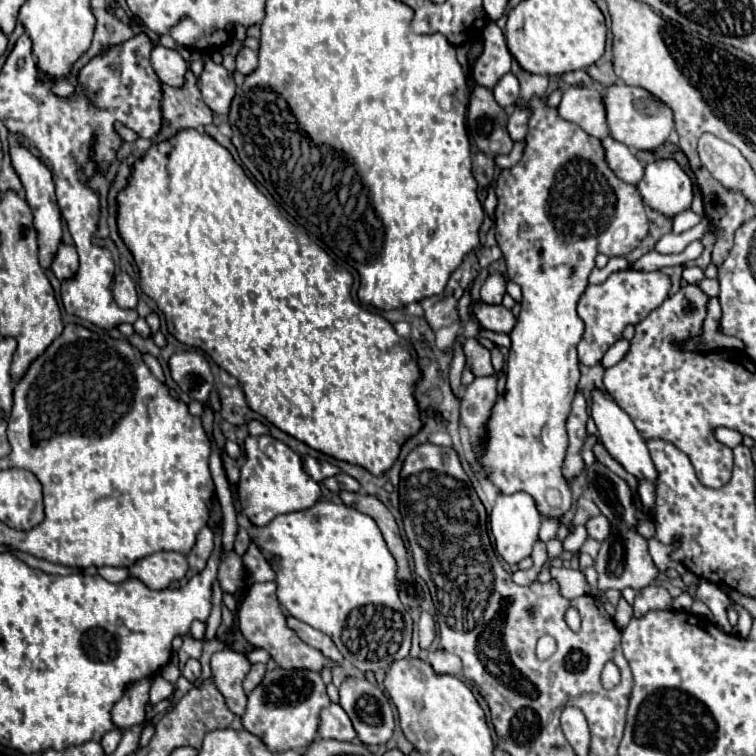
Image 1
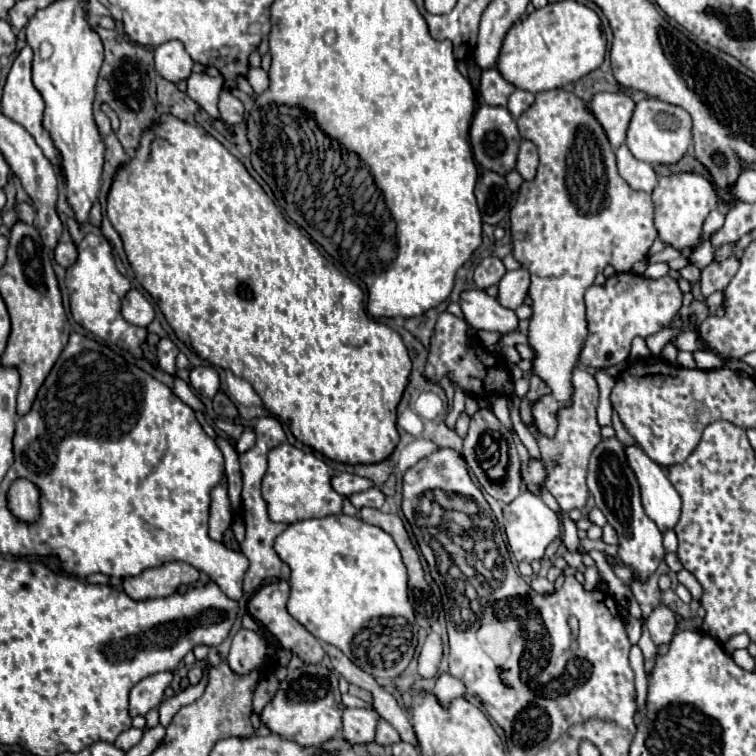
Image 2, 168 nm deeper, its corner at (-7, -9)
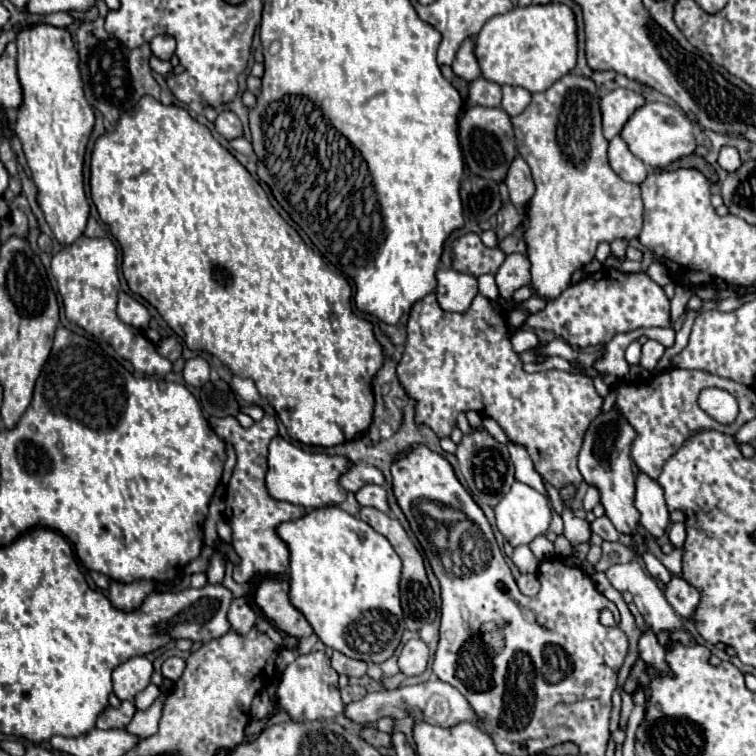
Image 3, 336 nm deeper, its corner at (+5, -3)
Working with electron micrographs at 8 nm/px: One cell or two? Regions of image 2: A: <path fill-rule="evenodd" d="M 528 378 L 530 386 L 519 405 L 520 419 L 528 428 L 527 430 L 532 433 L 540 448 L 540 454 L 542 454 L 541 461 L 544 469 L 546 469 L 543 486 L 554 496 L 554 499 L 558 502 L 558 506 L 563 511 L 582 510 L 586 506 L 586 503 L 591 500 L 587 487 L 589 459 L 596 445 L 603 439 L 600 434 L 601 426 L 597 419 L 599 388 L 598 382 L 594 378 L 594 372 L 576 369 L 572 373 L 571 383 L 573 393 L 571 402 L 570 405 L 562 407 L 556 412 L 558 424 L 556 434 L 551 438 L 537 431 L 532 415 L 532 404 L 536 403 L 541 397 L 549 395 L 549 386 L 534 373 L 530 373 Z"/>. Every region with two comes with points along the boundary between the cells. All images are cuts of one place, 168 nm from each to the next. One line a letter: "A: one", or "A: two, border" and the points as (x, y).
A: one

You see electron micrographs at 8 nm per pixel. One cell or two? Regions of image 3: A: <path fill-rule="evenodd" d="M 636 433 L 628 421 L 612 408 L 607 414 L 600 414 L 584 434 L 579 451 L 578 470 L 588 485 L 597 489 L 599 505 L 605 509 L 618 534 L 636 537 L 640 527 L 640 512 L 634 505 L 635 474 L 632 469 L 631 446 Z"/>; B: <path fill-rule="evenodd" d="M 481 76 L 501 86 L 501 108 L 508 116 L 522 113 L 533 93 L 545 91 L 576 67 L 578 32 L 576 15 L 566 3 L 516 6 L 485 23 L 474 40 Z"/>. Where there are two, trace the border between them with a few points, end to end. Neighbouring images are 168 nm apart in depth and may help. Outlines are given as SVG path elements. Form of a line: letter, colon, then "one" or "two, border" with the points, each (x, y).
A: one
B: two, border (501, 86), (503, 84), (522, 86), (531, 94)

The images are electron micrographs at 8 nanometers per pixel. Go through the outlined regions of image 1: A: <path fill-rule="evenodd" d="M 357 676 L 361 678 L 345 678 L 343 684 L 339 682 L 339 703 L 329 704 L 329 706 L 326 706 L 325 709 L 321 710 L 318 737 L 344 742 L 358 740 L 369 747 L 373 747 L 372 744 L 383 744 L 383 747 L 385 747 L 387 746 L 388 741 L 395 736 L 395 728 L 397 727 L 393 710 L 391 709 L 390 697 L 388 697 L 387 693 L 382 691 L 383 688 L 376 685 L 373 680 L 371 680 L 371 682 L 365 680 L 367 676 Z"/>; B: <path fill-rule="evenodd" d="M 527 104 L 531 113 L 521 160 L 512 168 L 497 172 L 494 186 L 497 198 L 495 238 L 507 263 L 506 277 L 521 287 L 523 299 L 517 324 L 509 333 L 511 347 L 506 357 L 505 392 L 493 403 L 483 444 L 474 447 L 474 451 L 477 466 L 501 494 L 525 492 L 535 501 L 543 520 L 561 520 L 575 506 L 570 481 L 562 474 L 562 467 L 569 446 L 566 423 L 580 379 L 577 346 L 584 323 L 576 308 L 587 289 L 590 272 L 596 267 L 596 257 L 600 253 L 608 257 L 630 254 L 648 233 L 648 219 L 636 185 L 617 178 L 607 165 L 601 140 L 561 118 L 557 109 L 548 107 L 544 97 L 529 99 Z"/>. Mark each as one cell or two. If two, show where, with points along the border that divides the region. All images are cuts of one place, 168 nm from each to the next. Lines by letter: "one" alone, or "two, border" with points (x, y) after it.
A: two, border (337, 703), (350, 719), (357, 739)
B: one

